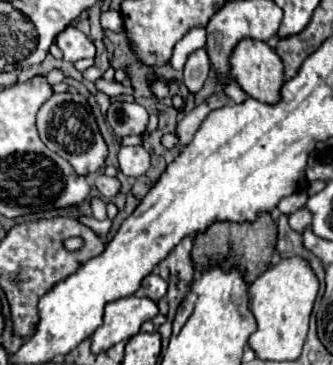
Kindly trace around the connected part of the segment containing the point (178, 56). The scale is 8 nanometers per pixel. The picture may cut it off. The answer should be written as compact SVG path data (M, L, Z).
M197 26L197 28L191 28L175 46L173 50L173 56L171 56L171 66L175 70L183 70L185 66L185 60L191 52L199 50L205 46L205 28L203 26Z

